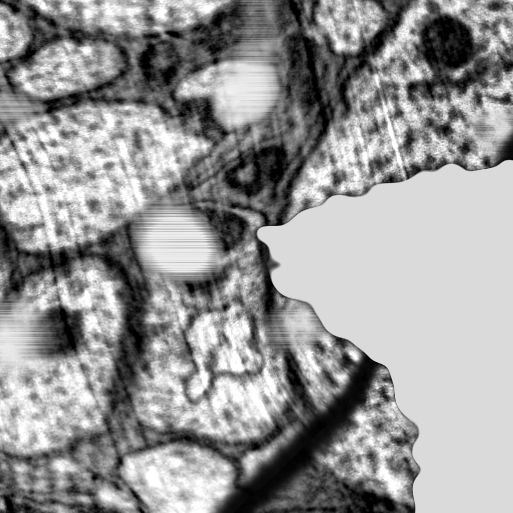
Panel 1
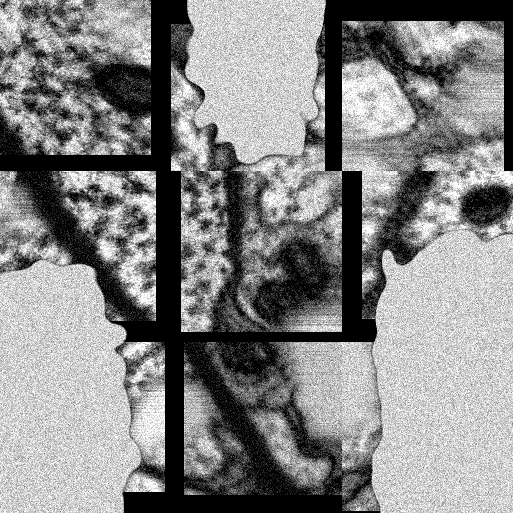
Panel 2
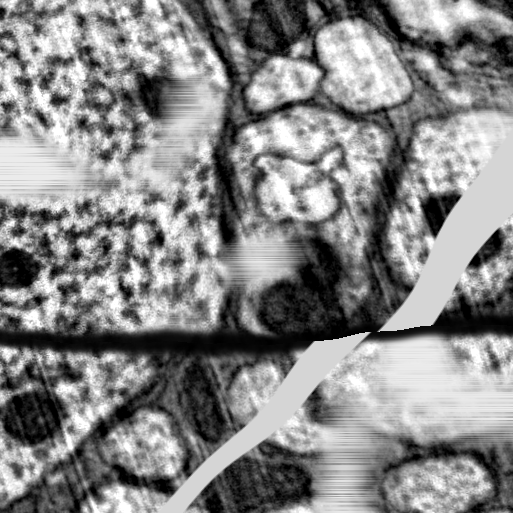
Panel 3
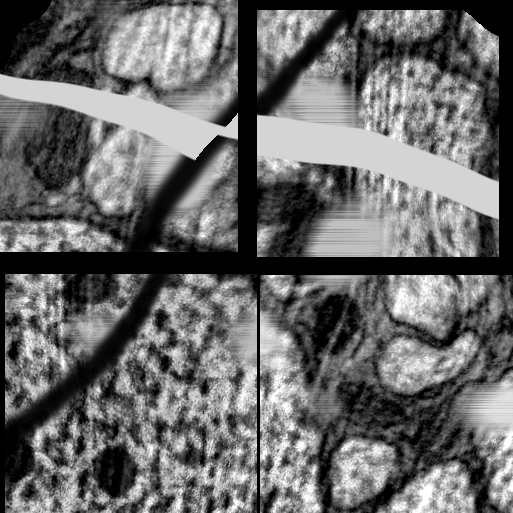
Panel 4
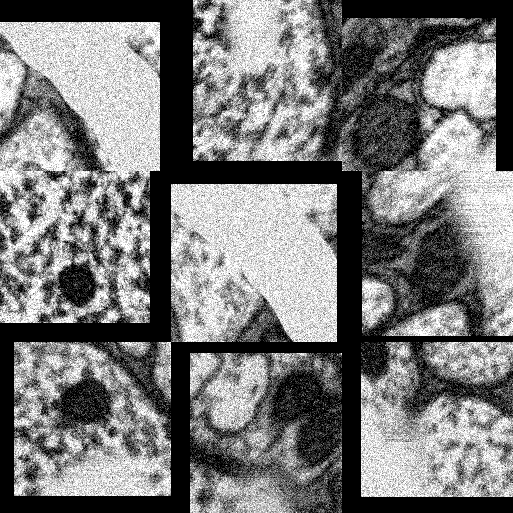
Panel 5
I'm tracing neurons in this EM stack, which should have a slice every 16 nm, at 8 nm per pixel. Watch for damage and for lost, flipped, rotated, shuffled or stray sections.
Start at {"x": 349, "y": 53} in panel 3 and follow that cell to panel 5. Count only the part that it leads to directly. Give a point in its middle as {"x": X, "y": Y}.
{"x": 483, "y": 79}

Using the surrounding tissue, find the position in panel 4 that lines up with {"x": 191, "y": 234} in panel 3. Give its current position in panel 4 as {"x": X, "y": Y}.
{"x": 180, "y": 290}

